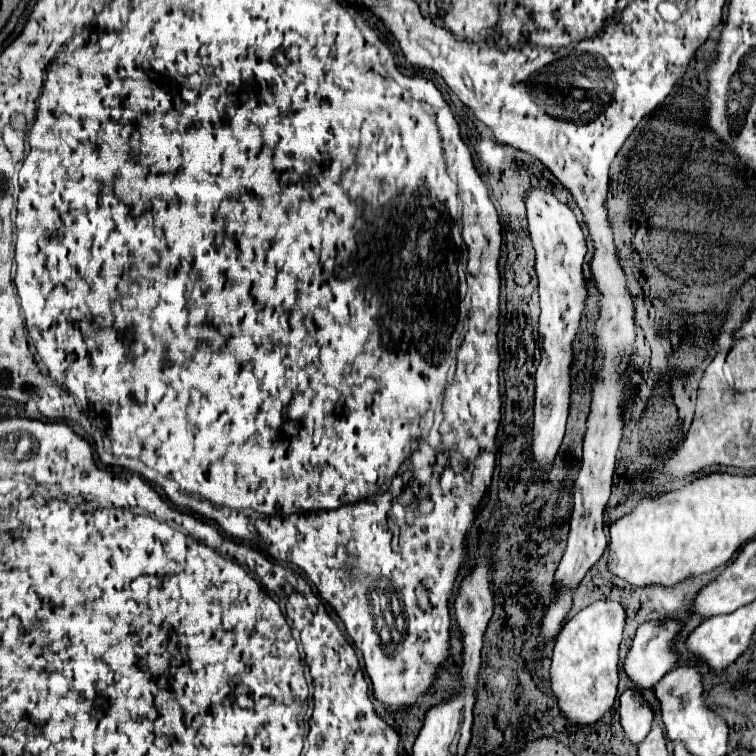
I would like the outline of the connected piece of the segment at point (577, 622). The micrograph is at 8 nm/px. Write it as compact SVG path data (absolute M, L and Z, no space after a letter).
M599 600L579 610L559 632L549 678L559 712L571 726L591 726L611 710L619 682L619 644L623 624L623 606L619 602Z

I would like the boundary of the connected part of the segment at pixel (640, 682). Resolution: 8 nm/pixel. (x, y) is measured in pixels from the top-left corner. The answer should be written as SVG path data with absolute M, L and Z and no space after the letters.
M673 620L667 622L647 622L637 628L637 636L633 640L631 650L627 652L621 668L627 674L627 678L633 682L637 690L653 690L653 686L673 668L677 662L675 654L671 652L671 642L679 632L679 624Z

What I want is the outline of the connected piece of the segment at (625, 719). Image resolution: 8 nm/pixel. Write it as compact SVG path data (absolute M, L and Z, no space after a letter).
M627 690L621 694L621 726L625 732L625 738L631 744L639 744L653 724L653 712L647 702L641 700L641 694L637 690Z

